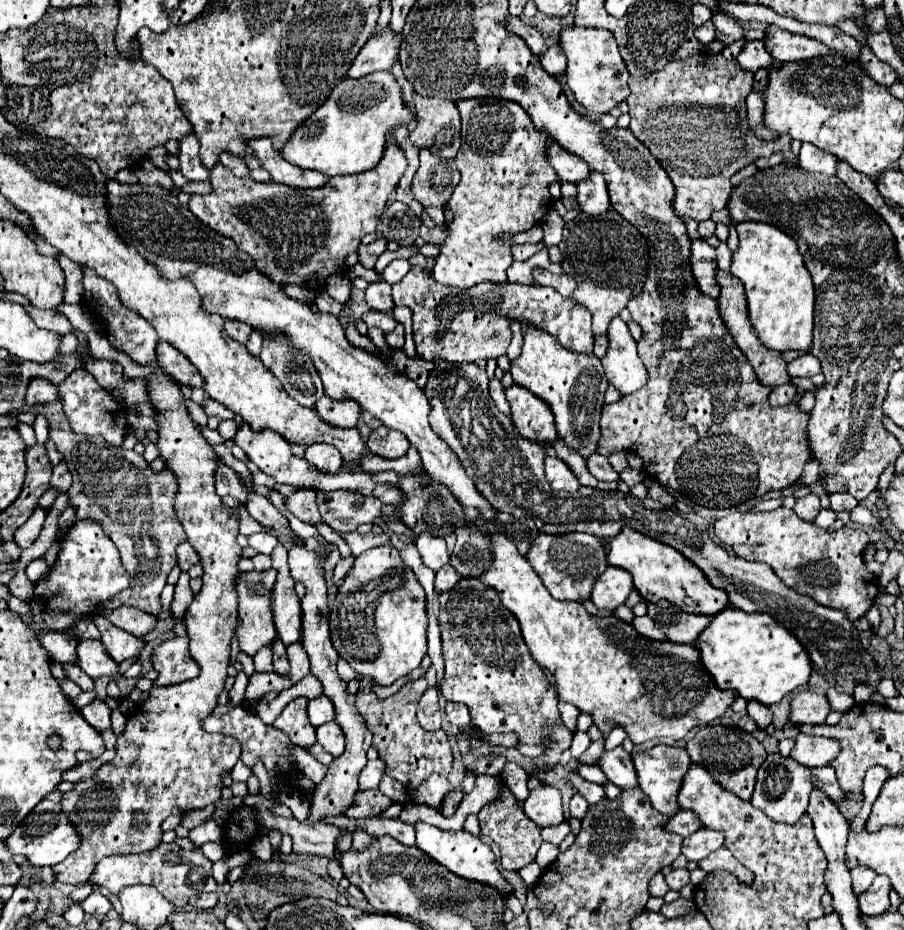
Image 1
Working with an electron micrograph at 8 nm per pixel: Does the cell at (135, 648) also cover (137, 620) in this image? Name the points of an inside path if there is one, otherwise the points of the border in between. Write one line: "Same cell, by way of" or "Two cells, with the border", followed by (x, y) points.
Two cells, with the border (98, 614), (108, 617), (113, 625), (124, 629), (126, 632), (145, 639)

